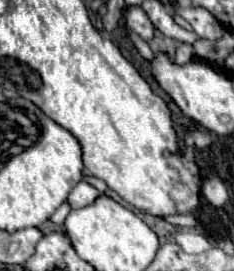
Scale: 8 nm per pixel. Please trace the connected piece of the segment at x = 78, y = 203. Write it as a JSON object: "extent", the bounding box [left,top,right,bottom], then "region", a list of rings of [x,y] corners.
{"extent":[67,180,99,208],"region":[[[81,180],[75,186],[75,190],[71,190],[71,194],[67,196],[67,202],[71,208],[83,208],[83,206],[89,206],[97,196],[99,196],[99,190],[95,190],[89,182]]]}

